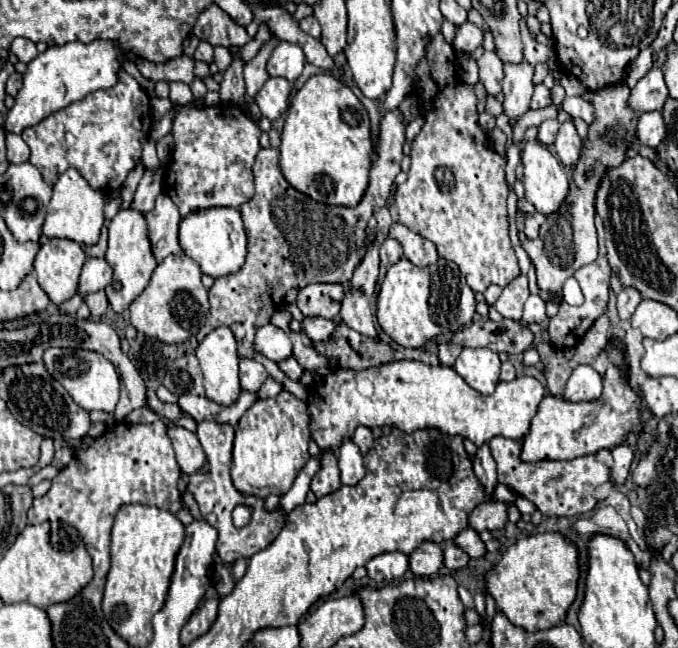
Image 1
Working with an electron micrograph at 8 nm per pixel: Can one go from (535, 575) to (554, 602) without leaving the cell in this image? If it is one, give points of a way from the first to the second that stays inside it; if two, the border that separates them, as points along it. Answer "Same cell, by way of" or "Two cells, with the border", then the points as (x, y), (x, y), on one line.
Same cell, by way of (548, 574)

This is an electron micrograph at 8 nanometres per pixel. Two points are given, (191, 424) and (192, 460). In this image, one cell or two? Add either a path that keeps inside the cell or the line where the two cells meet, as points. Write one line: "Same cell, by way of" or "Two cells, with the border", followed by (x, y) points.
Two cells, with the border (167, 428), (170, 428), (170, 426), (182, 426), (183, 428), (186, 428), (187, 430), (190, 430), (191, 432), (194, 432), (196, 434)

